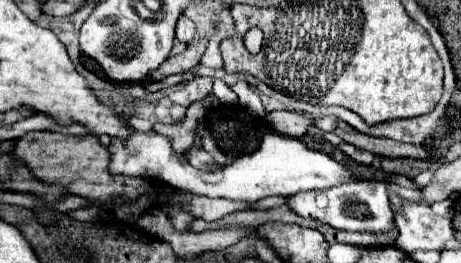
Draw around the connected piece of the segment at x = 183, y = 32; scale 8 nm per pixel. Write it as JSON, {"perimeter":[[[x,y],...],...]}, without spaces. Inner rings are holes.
{"perimeter":[[[190,18],[178,20],[178,26],[176,26],[176,38],[178,38],[180,42],[190,44],[192,38],[194,38],[194,34],[196,34],[196,26],[194,26],[194,22],[192,22]]]}

